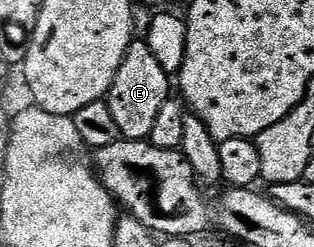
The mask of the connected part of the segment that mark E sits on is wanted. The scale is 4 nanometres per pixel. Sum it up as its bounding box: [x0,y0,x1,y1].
[105,40,173,141]

